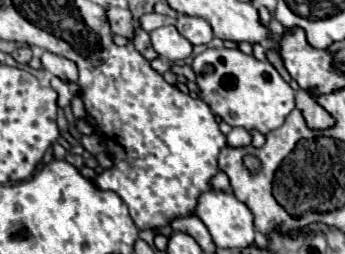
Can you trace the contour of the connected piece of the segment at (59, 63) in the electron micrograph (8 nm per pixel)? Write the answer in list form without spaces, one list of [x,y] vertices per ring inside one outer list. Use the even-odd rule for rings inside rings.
[[[48,51],[42,53],[42,67],[44,71],[52,73],[54,77],[62,79],[62,81],[68,81],[68,83],[78,83],[78,71],[76,71],[76,65],[72,65],[72,61],[64,59],[64,57],[56,57]]]

